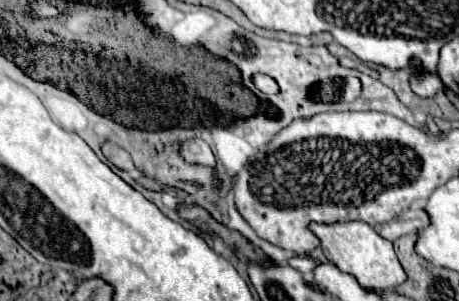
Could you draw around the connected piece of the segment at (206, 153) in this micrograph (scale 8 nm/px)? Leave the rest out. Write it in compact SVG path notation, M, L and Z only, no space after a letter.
M201 138L183 142L181 144L181 154L187 162L193 162L193 164L203 164L203 166L213 166L215 164L215 156L213 156L211 148Z

